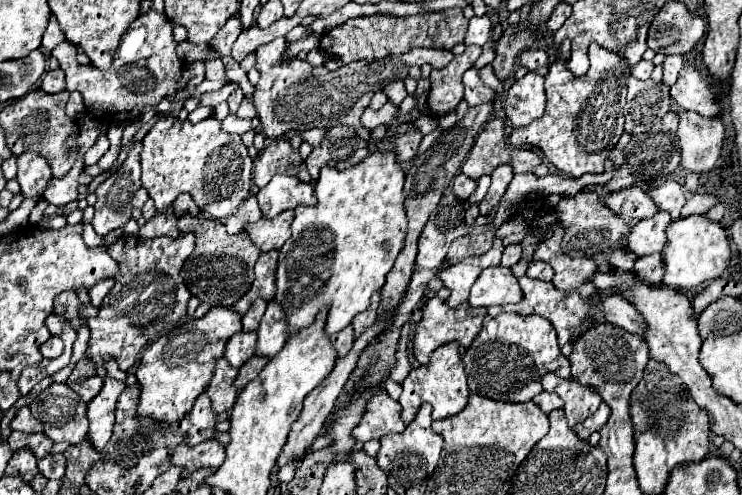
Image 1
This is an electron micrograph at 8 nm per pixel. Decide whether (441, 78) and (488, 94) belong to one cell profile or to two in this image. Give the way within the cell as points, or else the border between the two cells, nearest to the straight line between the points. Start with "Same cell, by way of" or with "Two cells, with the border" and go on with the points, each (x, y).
Two cells, with the border (463, 99), (465, 87), (462, 81), (462, 77), (468, 69), (471, 69), (474, 66)

